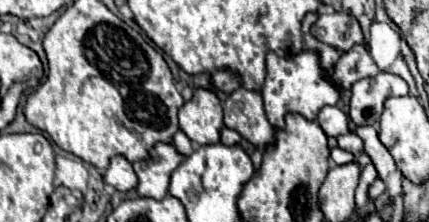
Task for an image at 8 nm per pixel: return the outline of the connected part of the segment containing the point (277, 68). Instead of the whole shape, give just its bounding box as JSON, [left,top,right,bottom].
[262,52,340,130]

